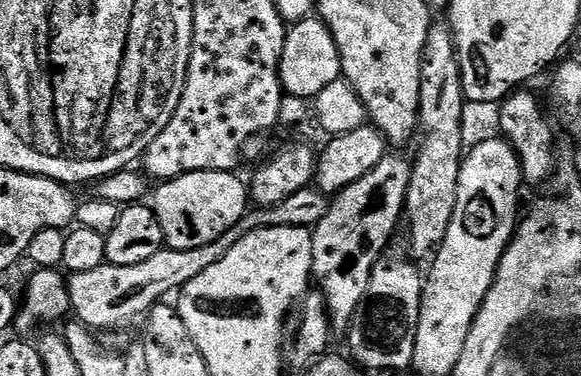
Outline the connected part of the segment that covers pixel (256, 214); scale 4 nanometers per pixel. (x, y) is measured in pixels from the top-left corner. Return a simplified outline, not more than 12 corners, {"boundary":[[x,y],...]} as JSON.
{"boundary":[[294,192],[249,209],[218,240],[163,249],[142,264],[68,274],[71,313],[108,330],[167,294],[267,226],[314,227],[329,195]]}

